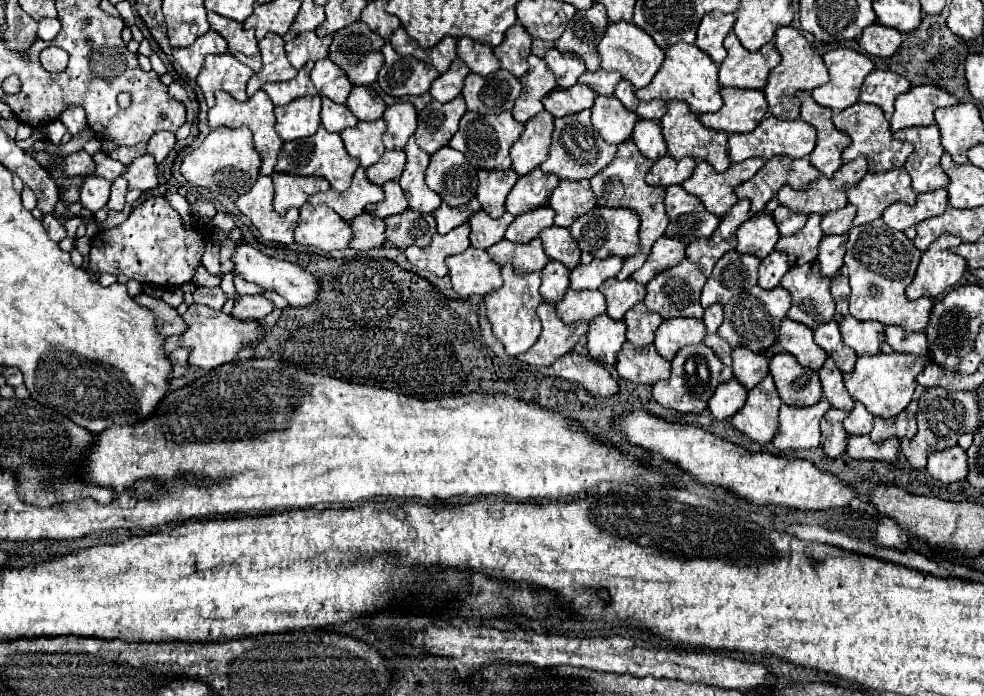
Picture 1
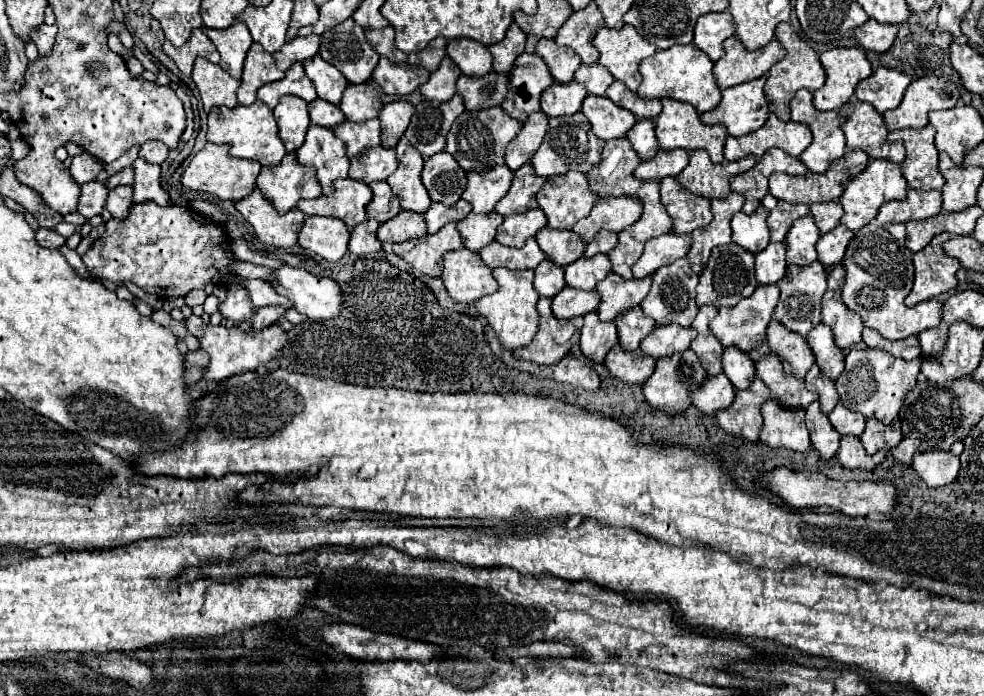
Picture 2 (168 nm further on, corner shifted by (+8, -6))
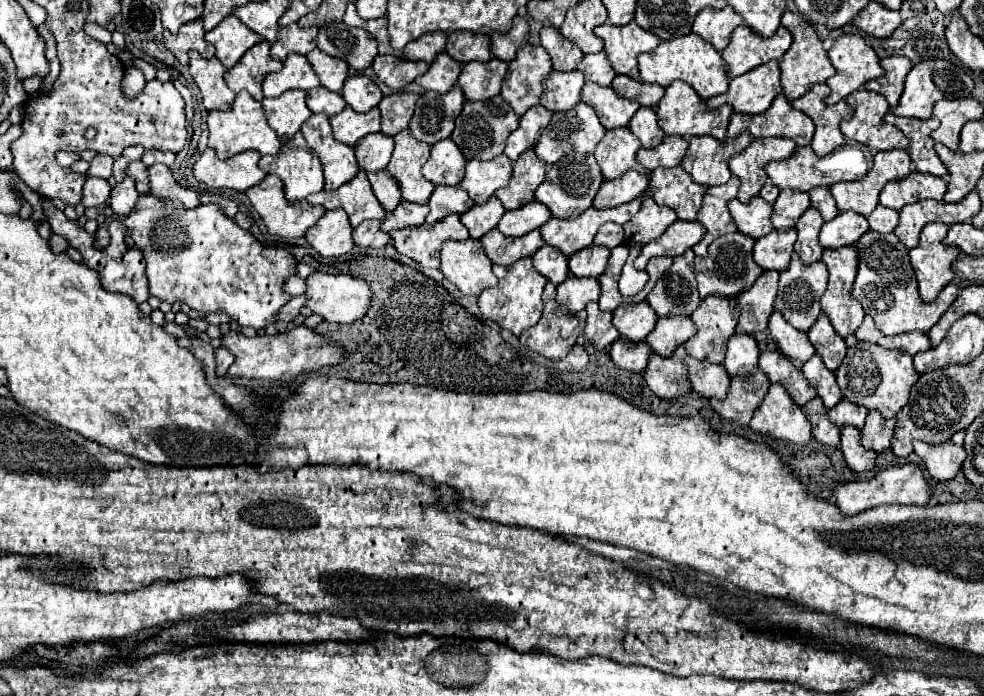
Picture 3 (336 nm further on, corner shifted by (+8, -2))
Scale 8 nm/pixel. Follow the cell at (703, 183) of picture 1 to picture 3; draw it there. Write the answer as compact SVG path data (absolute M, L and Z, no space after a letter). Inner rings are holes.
M741 134L739 138L735 140L727 140L727 142L719 142L711 136L695 136L689 140L689 150L681 162L683 170L687 174L691 174L691 178L697 182L697 184L703 184L703 186L719 186L719 184L725 184L729 178L731 178L731 172L729 172L729 158L735 156L735 154L741 154L749 144L753 142L751 134Z

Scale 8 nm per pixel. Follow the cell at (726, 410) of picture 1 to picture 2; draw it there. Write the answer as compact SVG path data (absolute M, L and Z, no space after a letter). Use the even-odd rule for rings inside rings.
M723 372L705 378L705 382L691 392L691 402L705 414L715 414L731 406L733 398L735 398L735 388L731 386L729 378Z

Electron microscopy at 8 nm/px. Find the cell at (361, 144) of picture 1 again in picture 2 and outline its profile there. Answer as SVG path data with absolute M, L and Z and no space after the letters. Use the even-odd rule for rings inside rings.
M373 118L373 120L367 120L367 122L345 120L339 126L335 126L333 132L335 132L337 138L343 140L347 156L353 158L353 156L361 154L365 148L379 146L381 126L379 126L379 118Z

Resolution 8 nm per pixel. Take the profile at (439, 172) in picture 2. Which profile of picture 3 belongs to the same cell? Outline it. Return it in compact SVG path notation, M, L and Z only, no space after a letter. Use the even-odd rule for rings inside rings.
M449 138L433 144L429 162L423 166L423 176L435 186L459 186L465 176L465 158L461 150Z

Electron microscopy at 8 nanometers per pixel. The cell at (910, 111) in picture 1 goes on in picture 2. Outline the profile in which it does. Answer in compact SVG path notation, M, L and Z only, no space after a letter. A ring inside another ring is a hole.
M923 76L907 86L903 102L895 110L887 110L883 118L889 130L923 128L927 126L927 114L931 110L953 108L959 98L961 92L955 82L937 76Z

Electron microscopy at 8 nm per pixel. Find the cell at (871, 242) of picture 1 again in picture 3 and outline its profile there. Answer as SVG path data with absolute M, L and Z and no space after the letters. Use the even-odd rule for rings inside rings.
M867 230L859 238L857 246L859 246L859 270L851 294L859 300L865 314L873 318L875 328L885 336L907 334L911 330L927 332L933 324L937 324L941 314L957 298L959 292L957 284L947 284L941 296L931 304L925 304L919 298L917 278L909 262L909 250L905 248L905 244L899 242L895 234L879 234L875 230Z

